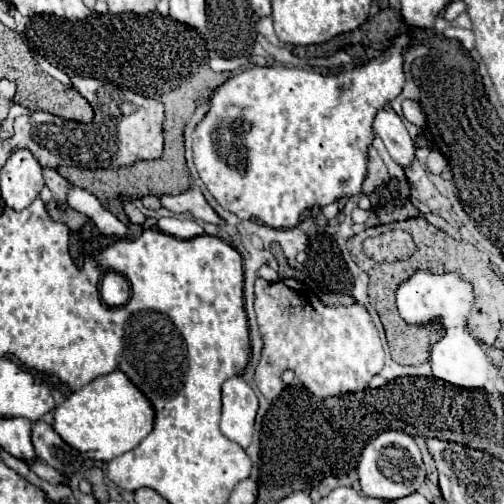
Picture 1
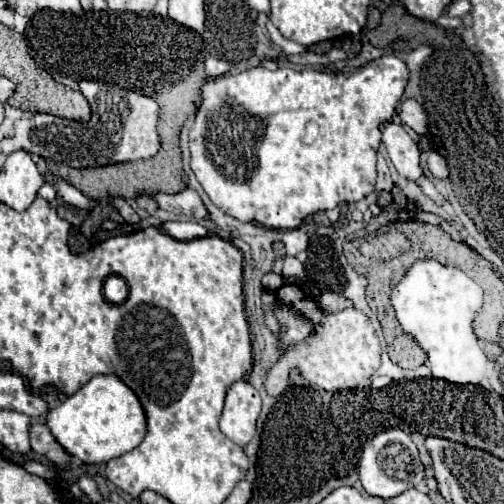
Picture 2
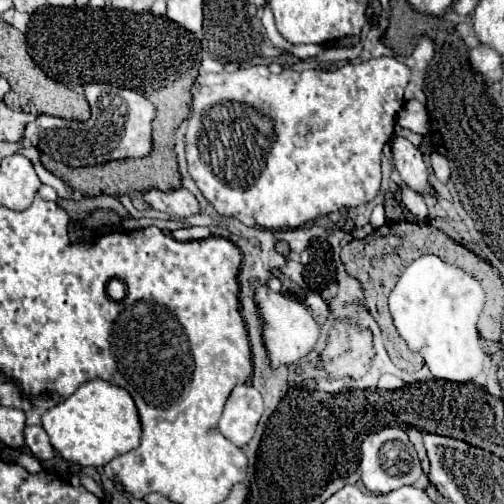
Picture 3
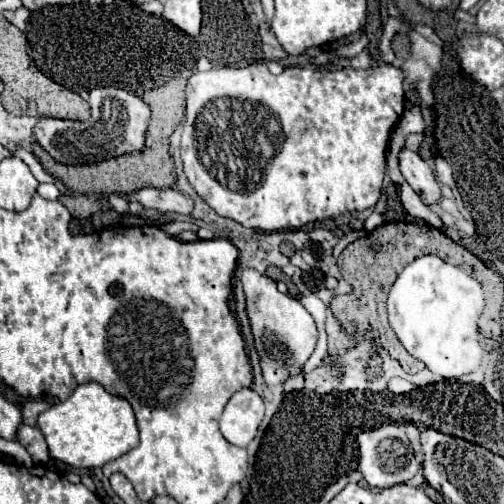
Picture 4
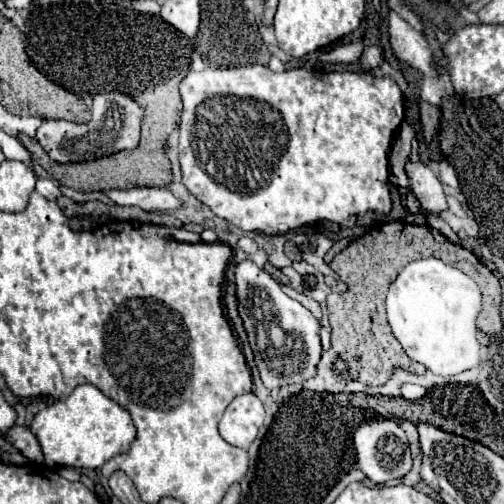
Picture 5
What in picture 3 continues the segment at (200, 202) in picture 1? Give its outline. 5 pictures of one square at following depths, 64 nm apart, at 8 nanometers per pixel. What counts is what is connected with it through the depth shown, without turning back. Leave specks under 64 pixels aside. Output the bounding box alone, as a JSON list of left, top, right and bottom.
[142,188,198,218]

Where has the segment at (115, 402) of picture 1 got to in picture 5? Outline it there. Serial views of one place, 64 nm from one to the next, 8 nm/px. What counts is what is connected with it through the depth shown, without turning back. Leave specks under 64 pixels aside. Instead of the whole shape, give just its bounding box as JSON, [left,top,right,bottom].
[30,384,136,468]

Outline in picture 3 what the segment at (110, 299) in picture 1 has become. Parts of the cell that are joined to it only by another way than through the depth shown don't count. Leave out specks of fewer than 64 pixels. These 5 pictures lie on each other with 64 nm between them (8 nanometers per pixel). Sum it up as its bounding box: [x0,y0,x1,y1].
[108,280,124,300]

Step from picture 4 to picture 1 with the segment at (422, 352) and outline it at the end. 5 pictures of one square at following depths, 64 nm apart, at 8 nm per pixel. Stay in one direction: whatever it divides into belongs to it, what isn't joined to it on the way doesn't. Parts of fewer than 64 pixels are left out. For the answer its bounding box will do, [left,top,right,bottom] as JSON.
[396,270,488,388]

